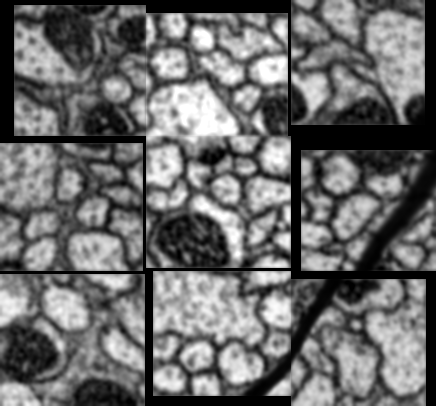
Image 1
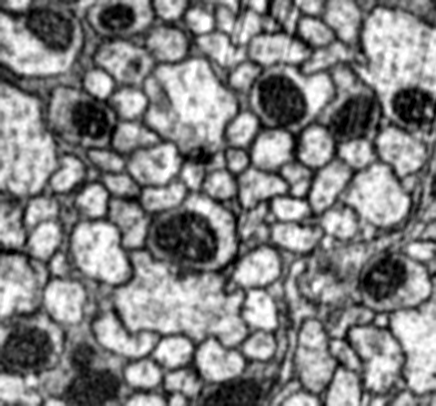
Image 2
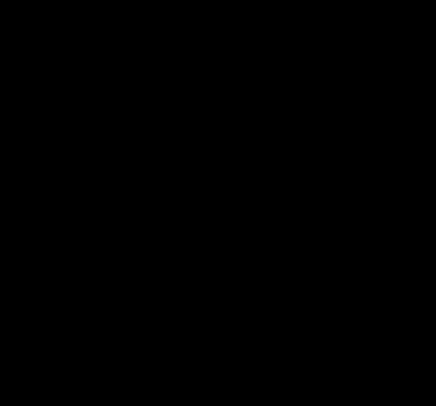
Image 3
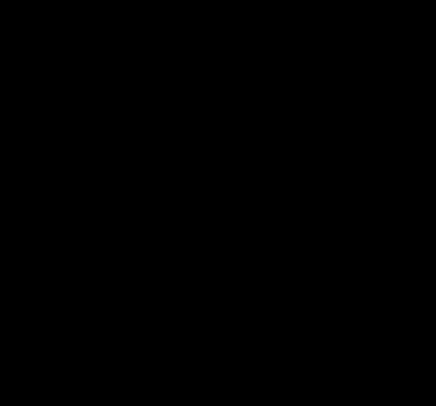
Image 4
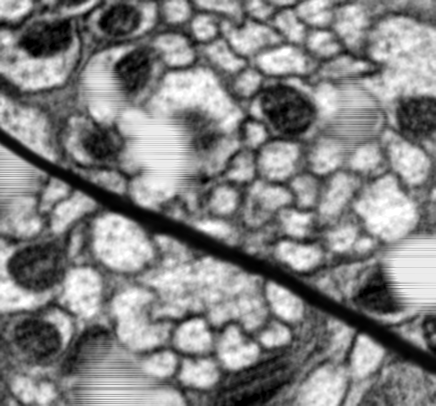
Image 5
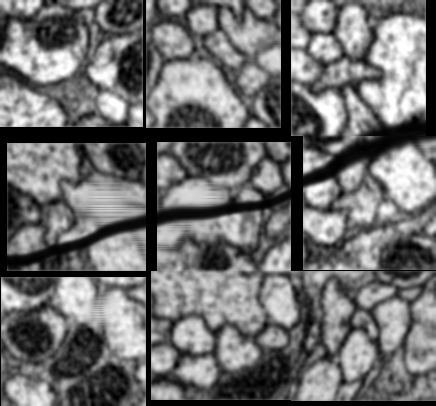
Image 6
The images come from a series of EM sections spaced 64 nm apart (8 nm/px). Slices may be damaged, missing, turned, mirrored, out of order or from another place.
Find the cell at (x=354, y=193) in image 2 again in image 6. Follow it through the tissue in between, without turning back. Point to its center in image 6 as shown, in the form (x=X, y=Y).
(x=405, y=175)

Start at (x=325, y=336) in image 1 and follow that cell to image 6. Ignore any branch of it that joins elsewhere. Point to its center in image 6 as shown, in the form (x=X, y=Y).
(x=394, y=317)

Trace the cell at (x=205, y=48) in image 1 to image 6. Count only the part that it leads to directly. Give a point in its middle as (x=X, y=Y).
(x=202, y=19)

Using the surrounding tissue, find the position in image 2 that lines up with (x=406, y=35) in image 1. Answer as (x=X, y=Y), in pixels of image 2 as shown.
(x=395, y=30)

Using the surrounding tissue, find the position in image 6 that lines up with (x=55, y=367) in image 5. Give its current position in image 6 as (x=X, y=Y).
(x=47, y=368)

